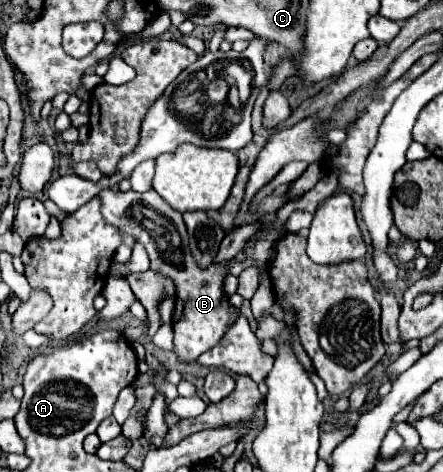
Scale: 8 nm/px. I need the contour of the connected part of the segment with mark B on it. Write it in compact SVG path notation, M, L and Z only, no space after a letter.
M100 190L98 198L102 200L102 216L108 224L116 226L120 232L132 236L140 242L150 256L150 270L164 274L176 286L176 308L172 316L174 326L174 354L178 362L188 364L194 362L202 352L214 348L228 328L234 326L240 310L230 304L224 292L224 281L230 272L228 263L214 264L214 270L196 268L188 248L188 232L182 220L182 214L176 212L164 198L158 196L156 190L148 190L144 194L138 192L116 192L116 190Z

